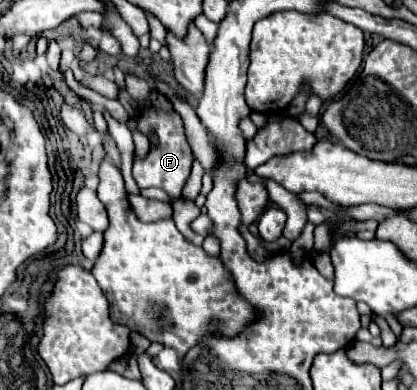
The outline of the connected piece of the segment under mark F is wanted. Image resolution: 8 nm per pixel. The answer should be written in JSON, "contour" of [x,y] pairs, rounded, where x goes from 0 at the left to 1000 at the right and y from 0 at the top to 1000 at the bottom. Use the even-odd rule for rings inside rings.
{"contour":[[[350,277],[336,287],[331,308],[326,308],[326,328],[331,338],[341,338],[345,349],[355,349],[360,359],[360,390],[345,400],[345,405],[331,405],[321,400],[321,421],[317,421],[317,451],[331,472],[331,482],[388,482],[398,487],[417,513],[427,513],[436,497],[436,477],[446,467],[456,449],[456,431],[460,431],[460,415],[465,415],[465,395],[460,395],[460,379],[451,369],[451,354],[441,344],[441,318],[436,318],[436,303],[427,287],[398,287],[398,282],[384,282],[384,277]],[[374,344],[379,354],[379,369],[365,369],[365,349]]]}

